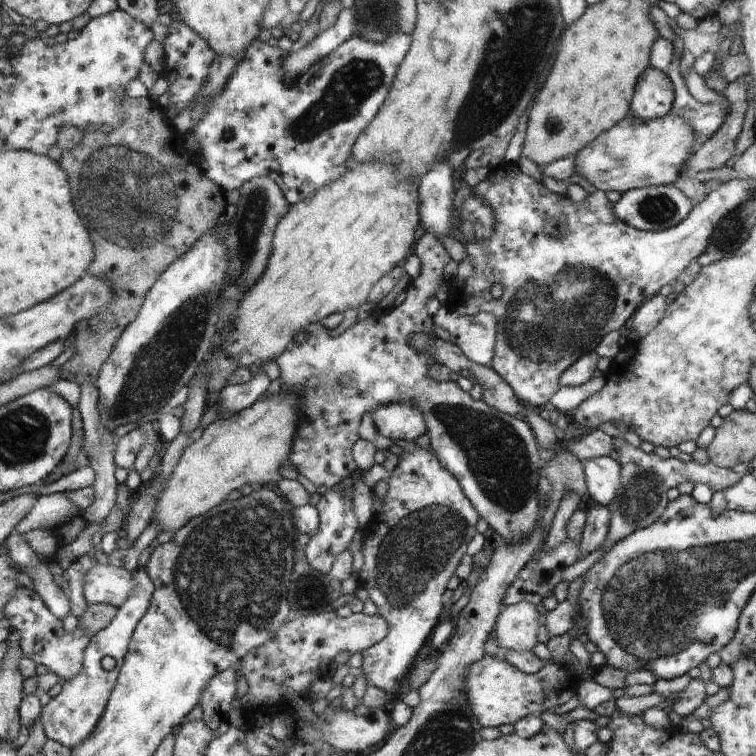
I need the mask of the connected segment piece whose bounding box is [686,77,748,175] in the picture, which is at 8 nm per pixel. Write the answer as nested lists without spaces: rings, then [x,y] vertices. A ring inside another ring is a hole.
[[[744,77],[729,83],[722,96],[730,102],[730,111],[725,115],[723,124],[714,136],[694,152],[696,158],[688,162],[686,170],[696,170],[692,171],[692,175],[701,171],[720,169],[733,156],[735,143],[741,134],[748,110]]]

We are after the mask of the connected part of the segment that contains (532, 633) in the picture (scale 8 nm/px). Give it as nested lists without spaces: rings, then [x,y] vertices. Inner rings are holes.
[[[517,603],[502,608],[496,620],[495,634],[501,652],[530,650],[536,644],[538,612],[532,603]]]

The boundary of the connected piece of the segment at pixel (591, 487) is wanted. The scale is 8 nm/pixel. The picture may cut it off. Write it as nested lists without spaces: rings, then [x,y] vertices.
[[[593,457],[583,464],[587,492],[598,505],[610,505],[620,486],[622,468],[610,457]]]

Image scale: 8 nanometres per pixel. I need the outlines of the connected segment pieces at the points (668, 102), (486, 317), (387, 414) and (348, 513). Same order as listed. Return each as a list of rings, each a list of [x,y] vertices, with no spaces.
[[[650,66],[636,86],[630,116],[644,123],[667,117],[674,103],[674,84],[664,71],[652,69]]]
[[[441,307],[432,317],[434,323],[450,334],[450,341],[472,363],[491,367],[494,334],[497,334],[498,320],[492,313],[458,315]]]
[[[394,403],[378,407],[373,413],[376,431],[389,439],[408,442],[428,434],[423,411],[414,403]]]
[[[339,485],[334,490],[328,489],[321,496],[320,502],[316,504],[315,508],[319,513],[320,527],[319,532],[310,538],[310,542],[306,546],[307,566],[311,572],[319,572],[326,576],[331,573],[336,558],[346,552],[344,548],[350,542],[350,538],[356,534],[356,526],[358,524],[356,524],[354,512],[352,512],[352,504],[350,504],[350,500],[344,498],[344,494],[339,490]]]

